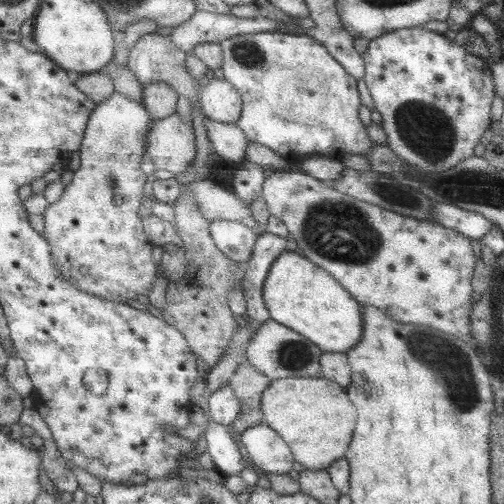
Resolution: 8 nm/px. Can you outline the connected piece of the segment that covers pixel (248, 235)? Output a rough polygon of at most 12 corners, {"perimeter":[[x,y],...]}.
{"perimeter":[[210,222],[217,248],[249,262],[259,235],[245,224]]}

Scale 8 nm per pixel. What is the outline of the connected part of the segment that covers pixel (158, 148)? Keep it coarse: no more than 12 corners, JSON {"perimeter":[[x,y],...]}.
{"perimeter":[[177,113],[155,119],[147,154],[179,176],[197,156],[193,126]]}

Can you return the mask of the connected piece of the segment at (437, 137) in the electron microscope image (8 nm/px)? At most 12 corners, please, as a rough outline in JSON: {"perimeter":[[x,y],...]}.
{"perimeter":[[449,33],[371,40],[388,145],[451,170],[491,129],[495,78]]}

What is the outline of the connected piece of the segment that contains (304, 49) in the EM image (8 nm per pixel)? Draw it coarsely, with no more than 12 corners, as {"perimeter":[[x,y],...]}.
{"perimeter":[[309,34],[221,43],[236,122],[298,165],[367,156],[357,79]]}

